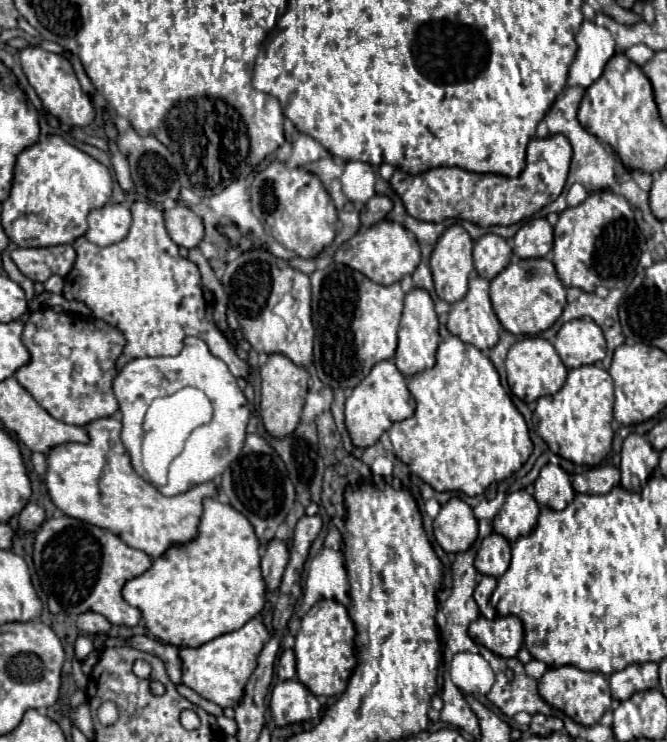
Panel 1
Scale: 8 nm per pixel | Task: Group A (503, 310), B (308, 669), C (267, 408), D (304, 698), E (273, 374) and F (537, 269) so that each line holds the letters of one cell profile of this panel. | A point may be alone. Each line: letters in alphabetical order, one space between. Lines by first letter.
A F
B
C E
D

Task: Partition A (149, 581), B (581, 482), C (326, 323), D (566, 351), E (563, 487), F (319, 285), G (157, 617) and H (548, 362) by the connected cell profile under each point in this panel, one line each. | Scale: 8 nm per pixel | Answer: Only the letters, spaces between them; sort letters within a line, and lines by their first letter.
A G
B
C F
D
E
H

